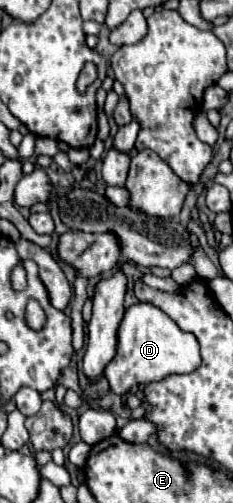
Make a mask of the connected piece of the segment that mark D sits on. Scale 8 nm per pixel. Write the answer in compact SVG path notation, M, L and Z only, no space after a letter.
M137 303L129 307L129 311L121 321L117 355L107 365L105 377L109 379L111 391L123 395L127 389L135 385L149 385L175 373L181 375L191 373L199 365L201 365L201 355L197 337L193 337L193 333L181 331L179 325L159 307L151 303Z

